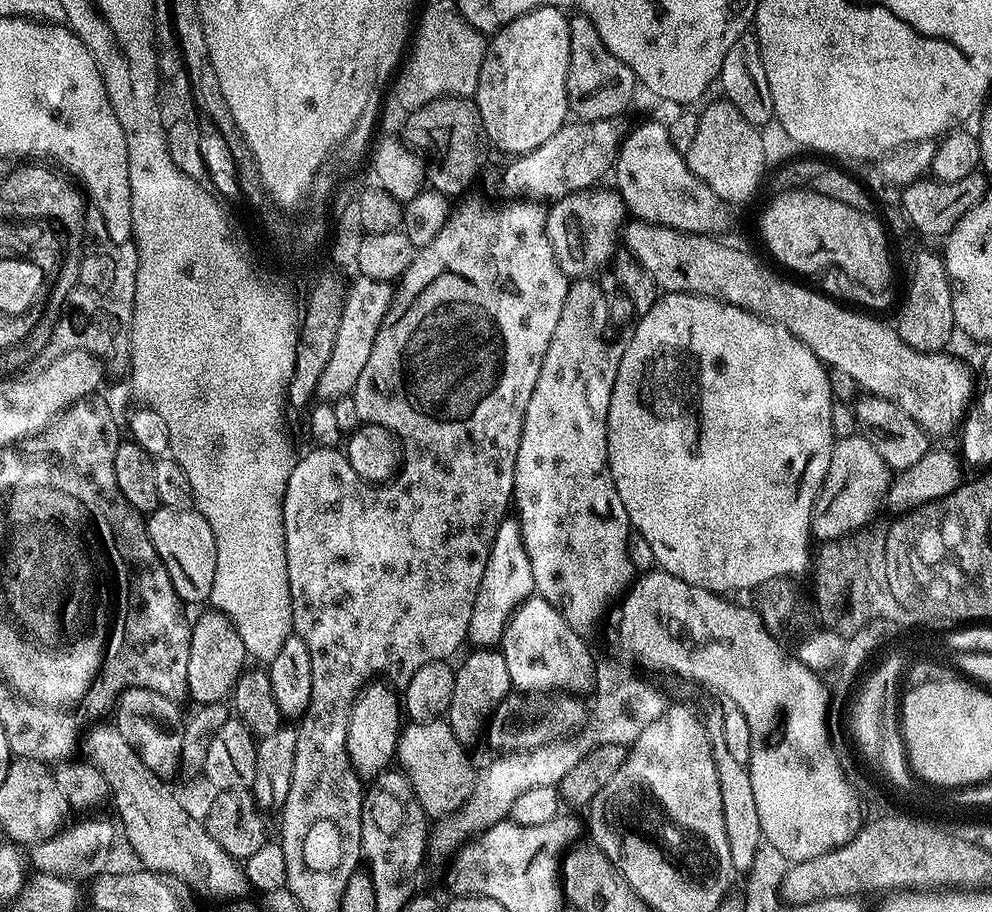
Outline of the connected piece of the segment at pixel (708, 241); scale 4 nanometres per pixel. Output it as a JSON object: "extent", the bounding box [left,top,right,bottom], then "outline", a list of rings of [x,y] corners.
{"extent":[622,219,974,437],"outline":[[[633,219],[622,229],[622,244],[633,252],[635,259],[650,274],[657,289],[664,292],[685,292],[695,296],[705,296],[738,306],[755,316],[769,320],[786,329],[798,338],[826,366],[837,368],[850,374],[856,385],[867,395],[893,400],[899,408],[906,410],[914,422],[928,433],[929,437],[944,436],[963,425],[974,404],[974,384],[972,388],[972,368],[956,356],[944,352],[915,352],[896,333],[891,323],[883,324],[875,320],[875,315],[853,310],[815,287],[803,288],[784,276],[779,276],[772,268],[767,268],[756,256],[751,256],[744,248],[723,244],[716,236],[702,236],[698,233],[679,232],[664,225],[650,224],[644,220]]]}

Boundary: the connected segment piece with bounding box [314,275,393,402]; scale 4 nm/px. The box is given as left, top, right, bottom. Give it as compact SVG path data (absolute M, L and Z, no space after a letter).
M358 275L351 281L348 296L345 298L345 309L338 325L334 348L327 359L326 368L318 378L315 399L320 402L347 400L355 389L358 378L362 378L362 370L366 370L366 358L370 358L370 350L374 346L374 334L392 300L393 289L385 281L371 280Z

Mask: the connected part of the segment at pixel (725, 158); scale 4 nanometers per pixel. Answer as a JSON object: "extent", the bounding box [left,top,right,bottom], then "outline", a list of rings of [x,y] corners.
{"extent":[686,98,764,206],"outline":[[[717,98],[713,104],[705,103],[704,110],[699,113],[700,121],[698,122],[698,134],[695,135],[694,142],[690,145],[690,150],[686,155],[686,159],[688,161],[688,166],[690,171],[697,176],[697,178],[701,179],[702,182],[706,184],[718,196],[718,198],[722,200],[727,200],[729,205],[737,206],[736,204],[740,204],[743,200],[748,200],[752,195],[755,194],[756,191],[760,188],[760,179],[764,176],[764,140],[760,137],[761,129],[757,127],[755,124],[751,124],[750,122],[746,122],[746,118],[742,118],[742,114],[738,114],[738,110],[735,106],[729,102],[729,100],[725,100],[723,98]]]}

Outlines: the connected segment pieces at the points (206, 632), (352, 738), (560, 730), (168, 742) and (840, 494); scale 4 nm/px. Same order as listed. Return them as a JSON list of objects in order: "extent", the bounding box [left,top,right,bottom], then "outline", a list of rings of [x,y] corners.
[{"extent":[188,610,249,704],"outline":[[[207,610],[200,617],[195,617],[190,638],[190,666],[188,667],[188,687],[191,695],[196,695],[196,702],[201,704],[218,704],[229,699],[230,693],[236,686],[236,679],[245,671],[244,660],[249,659],[246,646],[236,629],[236,623],[225,612]]]},{"extent":[346,682,402,778],"outline":[[[372,682],[360,691],[352,704],[350,726],[346,734],[346,750],[357,776],[375,778],[389,771],[391,764],[388,763],[396,760],[396,744],[400,741],[401,727],[402,700],[387,683]]]},{"extent":[488,694,586,753],"outline":[[[509,694],[503,703],[499,705],[492,718],[493,726],[488,730],[490,740],[497,753],[525,752],[527,748],[537,748],[543,744],[549,744],[551,740],[562,740],[565,736],[571,736],[583,725],[586,719],[586,708],[579,704],[579,699],[568,694]]]},{"extent":[114,687,185,778],"outline":[[[129,687],[120,693],[114,708],[114,727],[130,742],[130,746],[154,770],[154,774],[172,778],[180,772],[180,755],[184,737],[185,717],[180,717],[181,705],[175,700],[166,698],[154,690]]]},{"extent":[811,434,893,541],"outline":[[[857,434],[836,440],[830,454],[830,466],[812,507],[811,535],[817,541],[837,540],[863,528],[885,503],[893,473],[867,436]]]}]

